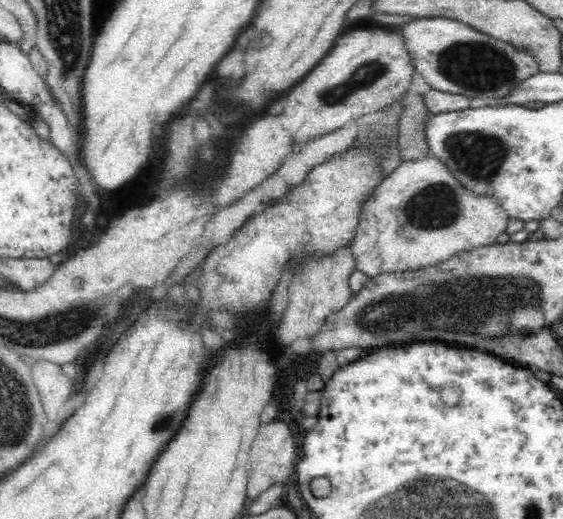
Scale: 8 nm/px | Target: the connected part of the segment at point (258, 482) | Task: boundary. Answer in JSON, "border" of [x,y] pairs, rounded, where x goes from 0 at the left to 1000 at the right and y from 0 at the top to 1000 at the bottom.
{"border":[[[487,811],[471,819],[464,817],[448,854],[446,875],[440,881],[440,963],[458,960],[485,933],[513,931],[512,917],[522,909],[522,871],[526,869],[519,829],[504,813]]]}

